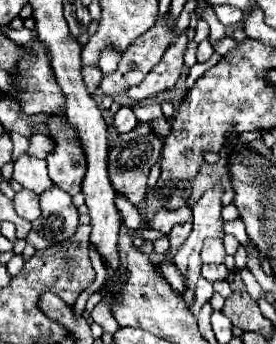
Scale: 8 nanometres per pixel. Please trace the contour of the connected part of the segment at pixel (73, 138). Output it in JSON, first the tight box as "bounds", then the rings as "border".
{"bounds":[47,113,85,195],"border":[[[57,113],[53,119],[49,119],[47,127],[49,135],[57,143],[55,151],[47,157],[49,177],[69,195],[77,195],[85,175],[85,155],[81,143],[63,113]]]}

